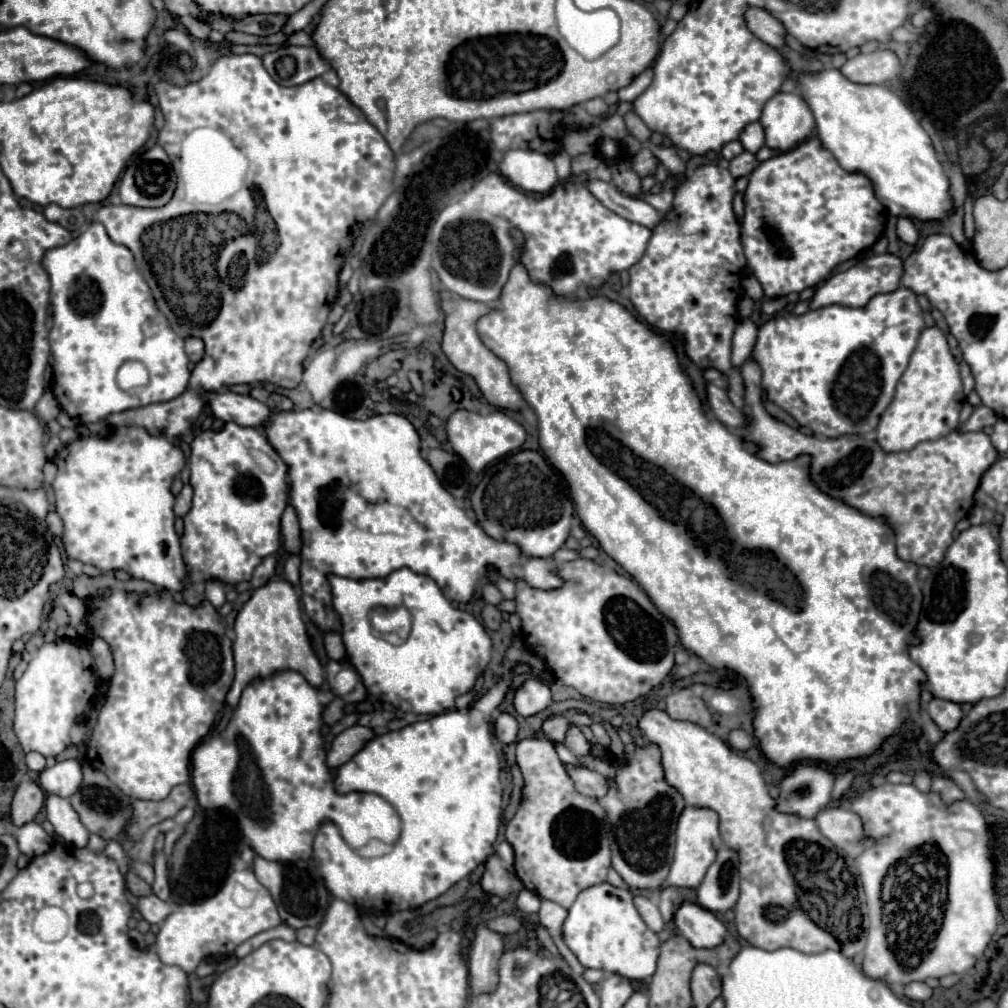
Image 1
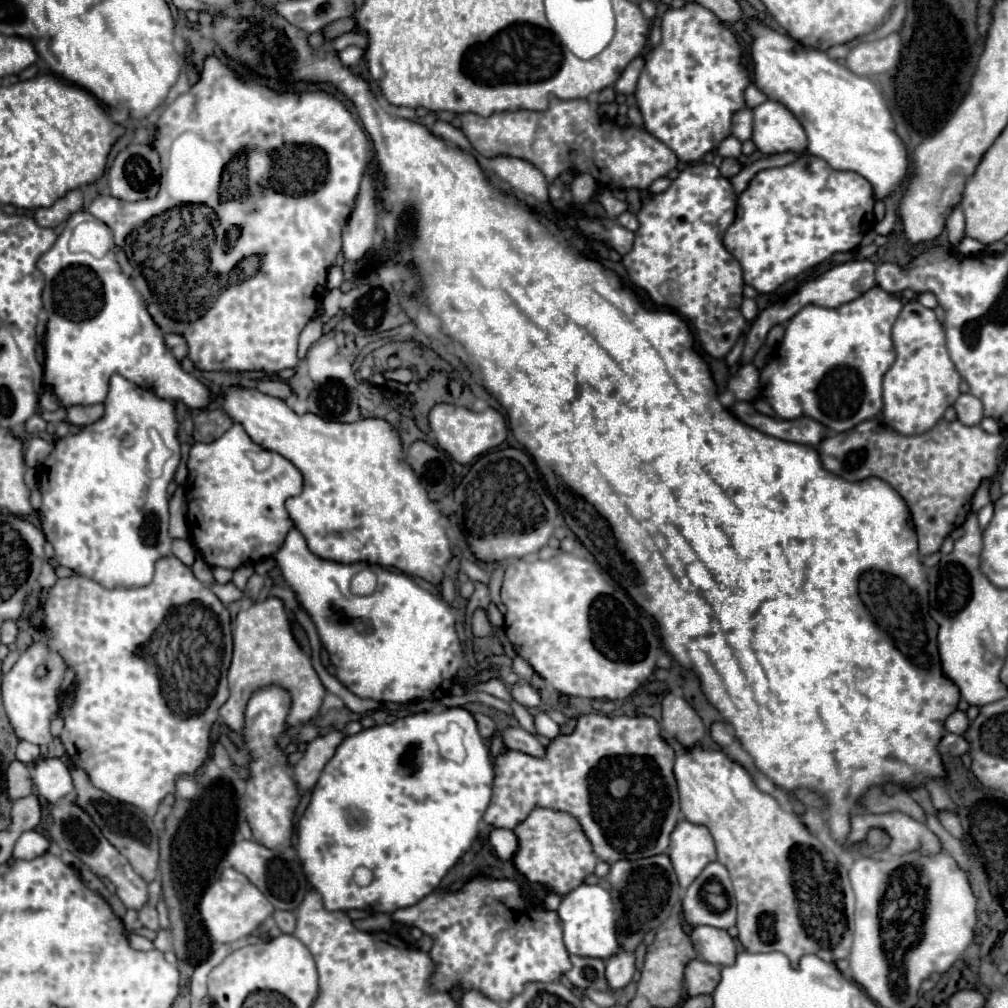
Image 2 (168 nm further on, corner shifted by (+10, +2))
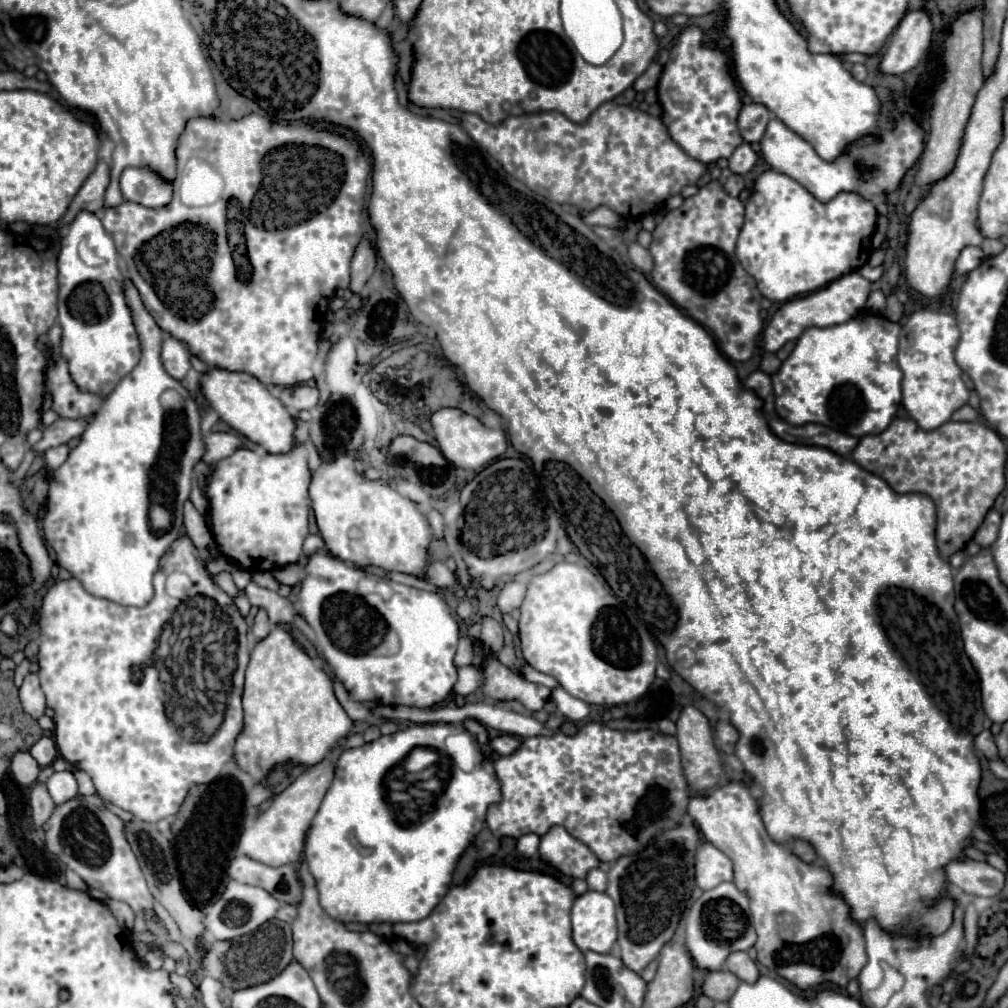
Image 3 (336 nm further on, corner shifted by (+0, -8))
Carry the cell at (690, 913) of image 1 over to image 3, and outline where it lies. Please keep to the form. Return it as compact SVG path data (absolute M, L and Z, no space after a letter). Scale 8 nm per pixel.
M746 952L730 954L726 960L726 970L730 970L732 974L736 974L740 980L744 980L748 984L756 982L756 978L760 976L756 962Z

